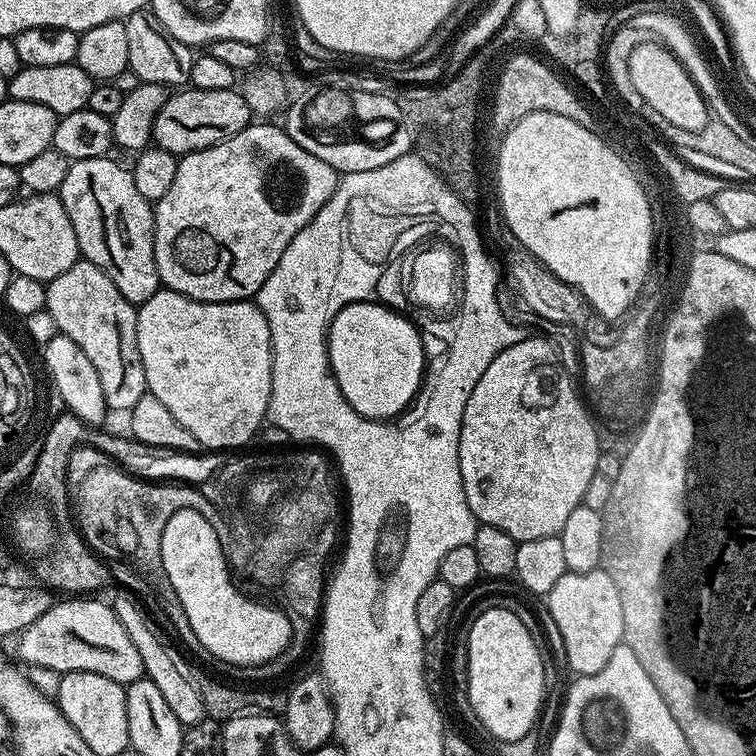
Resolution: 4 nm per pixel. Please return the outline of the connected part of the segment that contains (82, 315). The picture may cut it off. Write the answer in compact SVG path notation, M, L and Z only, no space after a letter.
M81 258L66 274L47 281L46 311L54 318L57 333L70 338L70 342L78 342L94 370L98 370L98 382L102 382L102 394L109 409L113 413L131 412L134 402L148 392L148 383L142 354L138 354L137 309L122 298L118 286L98 266Z

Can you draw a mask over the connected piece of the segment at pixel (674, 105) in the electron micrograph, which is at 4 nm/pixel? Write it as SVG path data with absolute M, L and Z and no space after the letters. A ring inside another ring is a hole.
M647 42L642 45L639 45L638 48L634 50L632 56L630 56L630 66L628 67L628 69L630 70L630 82L634 82L634 90L638 90L640 98L641 100L644 100L646 102L646 106L650 106L651 108L653 108L657 114L662 114L662 118L666 118L666 122L668 123L669 129L674 130L674 128L677 128L677 133L680 134L700 133L701 131L703 131L704 127L707 126L708 121L710 119L710 113L708 113L708 104L706 101L704 101L703 94L700 93L700 84L690 78L690 74L688 73L687 69L684 68L682 62L680 62L678 58L676 58L674 54L671 53L670 49L665 48L662 43Z

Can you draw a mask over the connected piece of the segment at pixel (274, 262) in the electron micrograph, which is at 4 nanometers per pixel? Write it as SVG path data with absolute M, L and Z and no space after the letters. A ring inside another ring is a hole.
M253 122L247 128L243 128L238 134L234 134L228 140L218 142L206 150L197 152L188 152L186 155L179 157L178 170L174 173L174 183L170 185L170 190L162 199L155 201L154 215L156 225L154 226L154 262L158 266L160 283L167 291L177 292L183 296L189 296L192 300L201 300L207 304L225 304L231 300L251 301L262 290L262 282L270 278L274 266L278 266L278 258L282 258L282 253L286 251L286 246L326 206L326 202L334 194L338 183L338 173L336 169L330 167L322 158L314 158L294 138L288 136L283 127L275 128L272 122Z

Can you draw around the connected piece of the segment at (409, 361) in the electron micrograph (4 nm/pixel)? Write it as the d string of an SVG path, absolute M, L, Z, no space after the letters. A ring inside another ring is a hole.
M361 300L336 312L328 331L329 369L359 416L381 422L401 415L416 398L426 367L417 328L380 302Z

